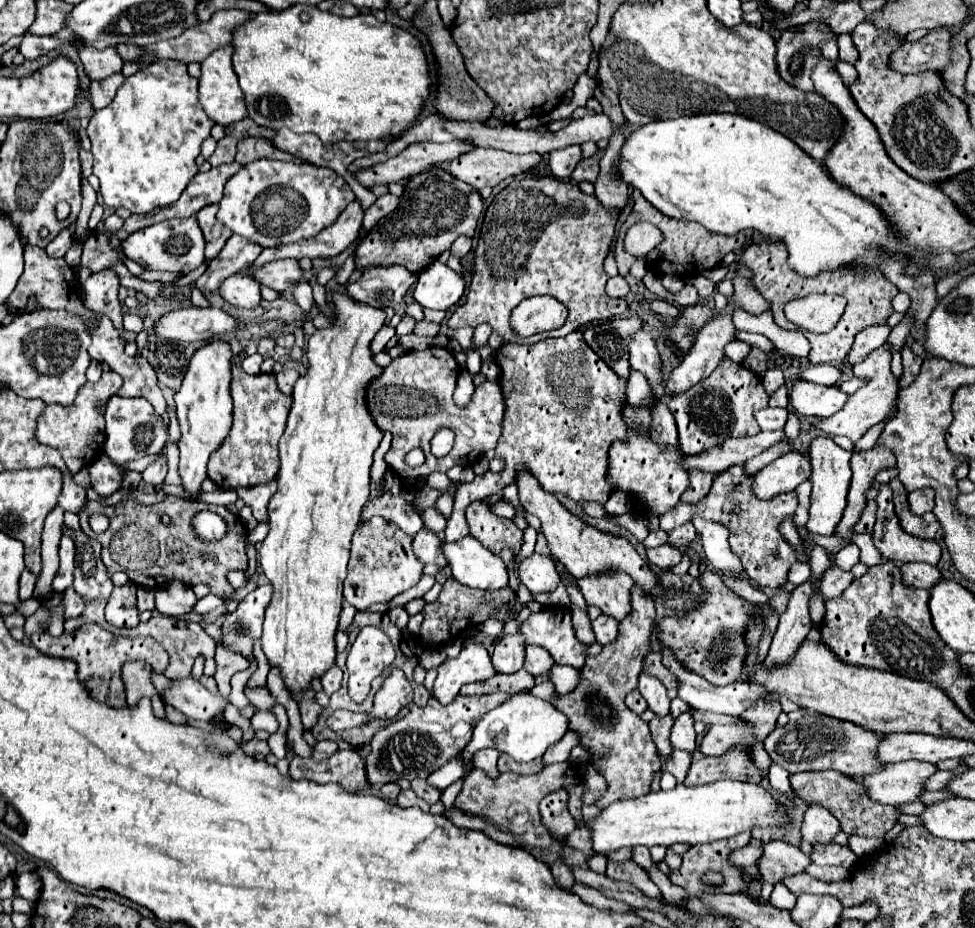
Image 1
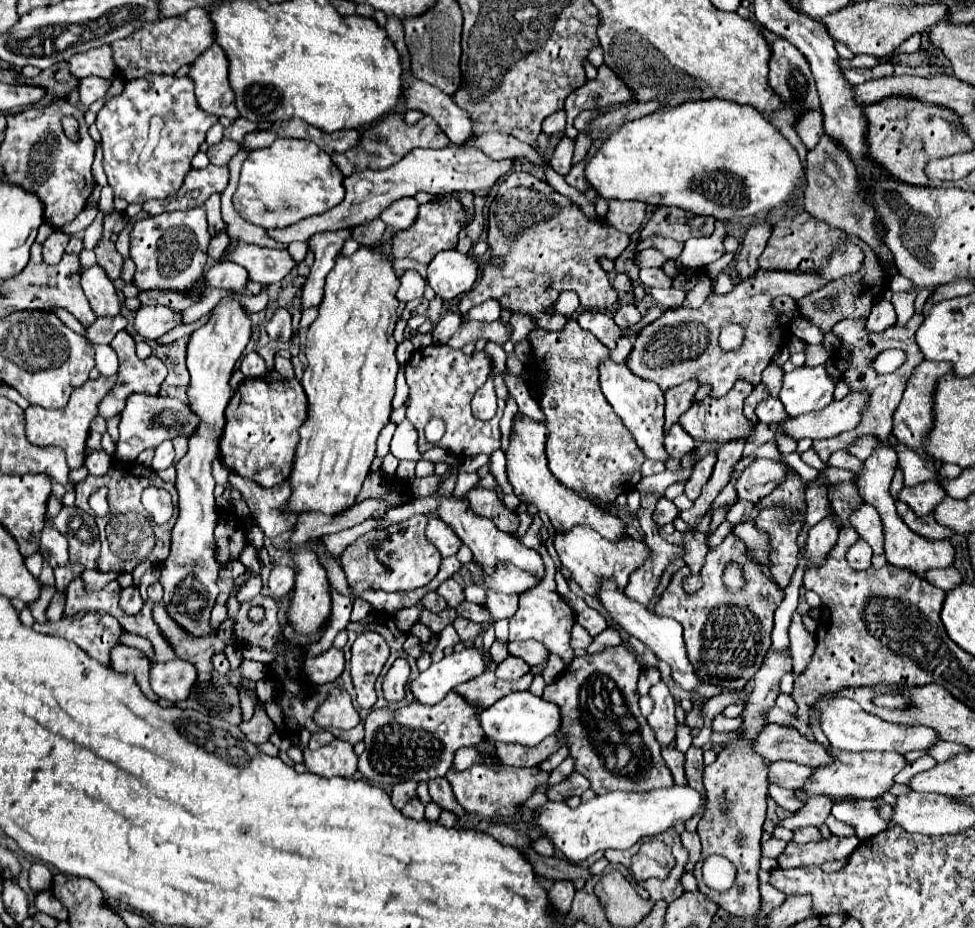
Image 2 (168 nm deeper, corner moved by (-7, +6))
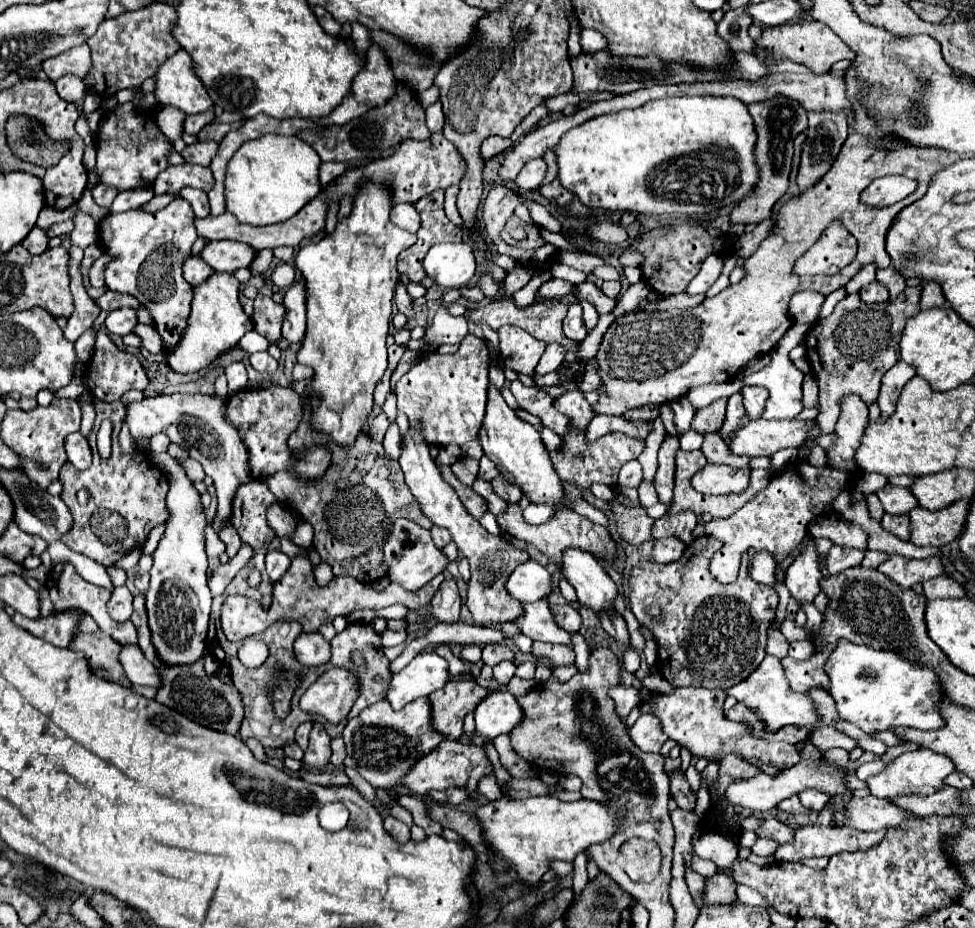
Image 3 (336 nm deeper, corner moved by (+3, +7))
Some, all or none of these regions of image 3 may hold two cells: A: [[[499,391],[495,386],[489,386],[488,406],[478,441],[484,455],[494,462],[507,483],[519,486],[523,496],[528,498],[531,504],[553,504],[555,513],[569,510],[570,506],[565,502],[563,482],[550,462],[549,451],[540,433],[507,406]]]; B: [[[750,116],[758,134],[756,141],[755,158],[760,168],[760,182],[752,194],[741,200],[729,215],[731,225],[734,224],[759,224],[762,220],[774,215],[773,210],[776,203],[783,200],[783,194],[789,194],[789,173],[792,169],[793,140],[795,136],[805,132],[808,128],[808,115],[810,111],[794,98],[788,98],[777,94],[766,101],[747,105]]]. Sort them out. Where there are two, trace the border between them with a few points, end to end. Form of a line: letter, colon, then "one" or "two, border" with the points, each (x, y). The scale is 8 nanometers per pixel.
A: one
B: one

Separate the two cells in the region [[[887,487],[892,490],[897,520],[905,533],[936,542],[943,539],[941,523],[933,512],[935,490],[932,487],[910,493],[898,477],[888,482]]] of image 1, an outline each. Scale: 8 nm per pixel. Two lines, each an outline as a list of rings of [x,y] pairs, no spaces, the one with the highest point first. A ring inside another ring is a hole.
[[[898,477],[892,479],[890,483],[888,482],[887,487],[892,490],[897,520],[905,533],[936,542],[943,539],[943,529],[934,512],[926,513],[923,516],[917,516],[911,512],[907,499],[909,492],[904,489],[904,485]]]
[[[932,487],[919,488],[908,493],[909,509],[917,516],[933,512],[935,507],[935,490]]]

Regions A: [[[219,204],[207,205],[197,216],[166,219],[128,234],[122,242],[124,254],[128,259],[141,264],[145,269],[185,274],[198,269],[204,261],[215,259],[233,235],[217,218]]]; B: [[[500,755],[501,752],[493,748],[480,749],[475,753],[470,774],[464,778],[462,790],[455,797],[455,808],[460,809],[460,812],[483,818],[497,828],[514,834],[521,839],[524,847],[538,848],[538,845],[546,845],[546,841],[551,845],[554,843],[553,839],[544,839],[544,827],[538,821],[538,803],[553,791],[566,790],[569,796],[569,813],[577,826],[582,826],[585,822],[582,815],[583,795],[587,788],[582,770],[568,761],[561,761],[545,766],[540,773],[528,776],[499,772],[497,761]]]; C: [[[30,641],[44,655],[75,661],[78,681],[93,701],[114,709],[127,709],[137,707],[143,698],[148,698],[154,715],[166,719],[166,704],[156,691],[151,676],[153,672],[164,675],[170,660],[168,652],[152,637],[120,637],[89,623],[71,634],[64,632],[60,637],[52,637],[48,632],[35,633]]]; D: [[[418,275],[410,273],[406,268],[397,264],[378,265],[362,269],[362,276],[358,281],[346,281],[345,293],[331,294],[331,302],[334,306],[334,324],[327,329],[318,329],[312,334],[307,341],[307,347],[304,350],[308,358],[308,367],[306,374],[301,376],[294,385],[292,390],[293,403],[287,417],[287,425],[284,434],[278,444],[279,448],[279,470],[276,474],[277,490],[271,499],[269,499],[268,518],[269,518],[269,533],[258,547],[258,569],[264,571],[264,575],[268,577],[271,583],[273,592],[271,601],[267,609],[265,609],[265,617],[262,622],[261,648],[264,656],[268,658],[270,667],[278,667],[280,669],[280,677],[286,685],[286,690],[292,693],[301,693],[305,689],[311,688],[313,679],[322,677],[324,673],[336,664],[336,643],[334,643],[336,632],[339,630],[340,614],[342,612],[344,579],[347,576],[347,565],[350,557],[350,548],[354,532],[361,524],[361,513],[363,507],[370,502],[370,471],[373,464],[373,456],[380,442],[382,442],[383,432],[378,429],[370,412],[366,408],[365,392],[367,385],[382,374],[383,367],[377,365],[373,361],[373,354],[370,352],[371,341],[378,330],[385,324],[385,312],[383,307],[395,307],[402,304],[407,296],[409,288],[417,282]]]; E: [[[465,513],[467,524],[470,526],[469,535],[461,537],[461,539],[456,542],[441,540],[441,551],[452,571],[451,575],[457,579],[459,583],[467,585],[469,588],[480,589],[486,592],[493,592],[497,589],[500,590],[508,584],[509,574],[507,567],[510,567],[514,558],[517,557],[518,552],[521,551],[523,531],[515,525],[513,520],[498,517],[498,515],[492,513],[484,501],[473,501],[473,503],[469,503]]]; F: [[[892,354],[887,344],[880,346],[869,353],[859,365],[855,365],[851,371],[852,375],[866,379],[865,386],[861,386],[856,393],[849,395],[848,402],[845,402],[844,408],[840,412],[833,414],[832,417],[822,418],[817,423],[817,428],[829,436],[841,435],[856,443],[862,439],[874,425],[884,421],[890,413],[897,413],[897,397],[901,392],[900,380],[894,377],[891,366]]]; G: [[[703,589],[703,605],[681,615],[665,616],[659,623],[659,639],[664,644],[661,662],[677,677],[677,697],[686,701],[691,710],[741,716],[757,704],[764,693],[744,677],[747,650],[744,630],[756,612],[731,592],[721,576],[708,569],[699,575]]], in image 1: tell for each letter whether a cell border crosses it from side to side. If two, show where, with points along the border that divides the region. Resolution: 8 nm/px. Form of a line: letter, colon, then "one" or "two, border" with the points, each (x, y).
A: two, border (197, 216), (198, 226), (204, 240), (205, 260)
B: two, border (472, 767), (479, 767), (488, 775), (494, 776), (499, 773)
C: two, border (153, 671), (152, 667), (142, 660), (129, 661), (121, 668), (125, 698), (129, 706)
D: two, border (344, 293), (354, 300), (382, 309)
E: two, border (469, 534), (494, 553), (506, 567)
F: one
G: two, border (664, 648), (667, 648), (683, 666), (702, 676), (712, 684), (724, 685), (742, 678)

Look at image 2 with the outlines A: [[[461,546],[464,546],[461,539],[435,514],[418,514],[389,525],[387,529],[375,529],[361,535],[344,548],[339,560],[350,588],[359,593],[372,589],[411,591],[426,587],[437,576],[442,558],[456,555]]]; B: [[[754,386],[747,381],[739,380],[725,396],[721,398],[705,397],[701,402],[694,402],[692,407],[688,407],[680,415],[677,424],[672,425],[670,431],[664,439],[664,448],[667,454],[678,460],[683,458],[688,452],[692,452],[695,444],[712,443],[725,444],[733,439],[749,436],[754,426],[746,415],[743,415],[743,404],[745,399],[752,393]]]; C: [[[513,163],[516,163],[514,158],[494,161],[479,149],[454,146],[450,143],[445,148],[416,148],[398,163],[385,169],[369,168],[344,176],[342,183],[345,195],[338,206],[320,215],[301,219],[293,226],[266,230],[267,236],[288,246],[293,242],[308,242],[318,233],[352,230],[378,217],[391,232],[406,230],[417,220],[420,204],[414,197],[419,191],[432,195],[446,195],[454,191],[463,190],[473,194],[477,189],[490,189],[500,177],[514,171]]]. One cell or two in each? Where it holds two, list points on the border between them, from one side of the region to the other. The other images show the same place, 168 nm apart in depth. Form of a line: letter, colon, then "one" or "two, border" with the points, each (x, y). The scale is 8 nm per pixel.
A: two, border (428, 516), (425, 536), (442, 557)
B: two, border (679, 422), (679, 425), (696, 443)
C: two, border (413, 197), (407, 196), (395, 200), (380, 216)

